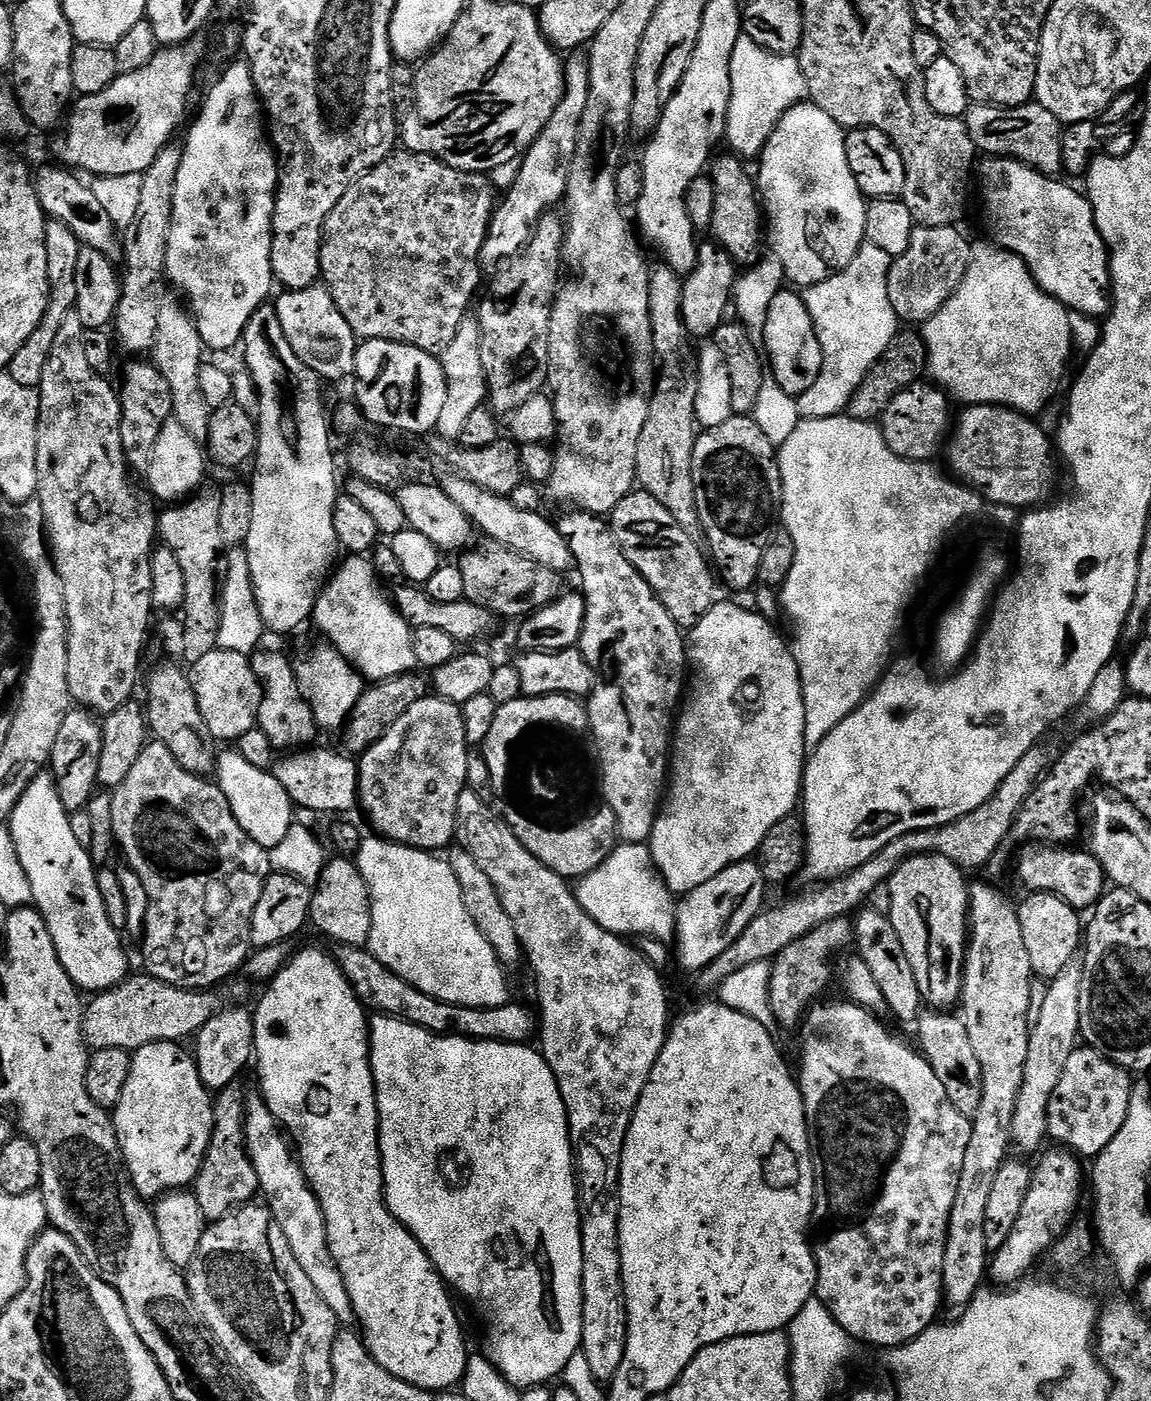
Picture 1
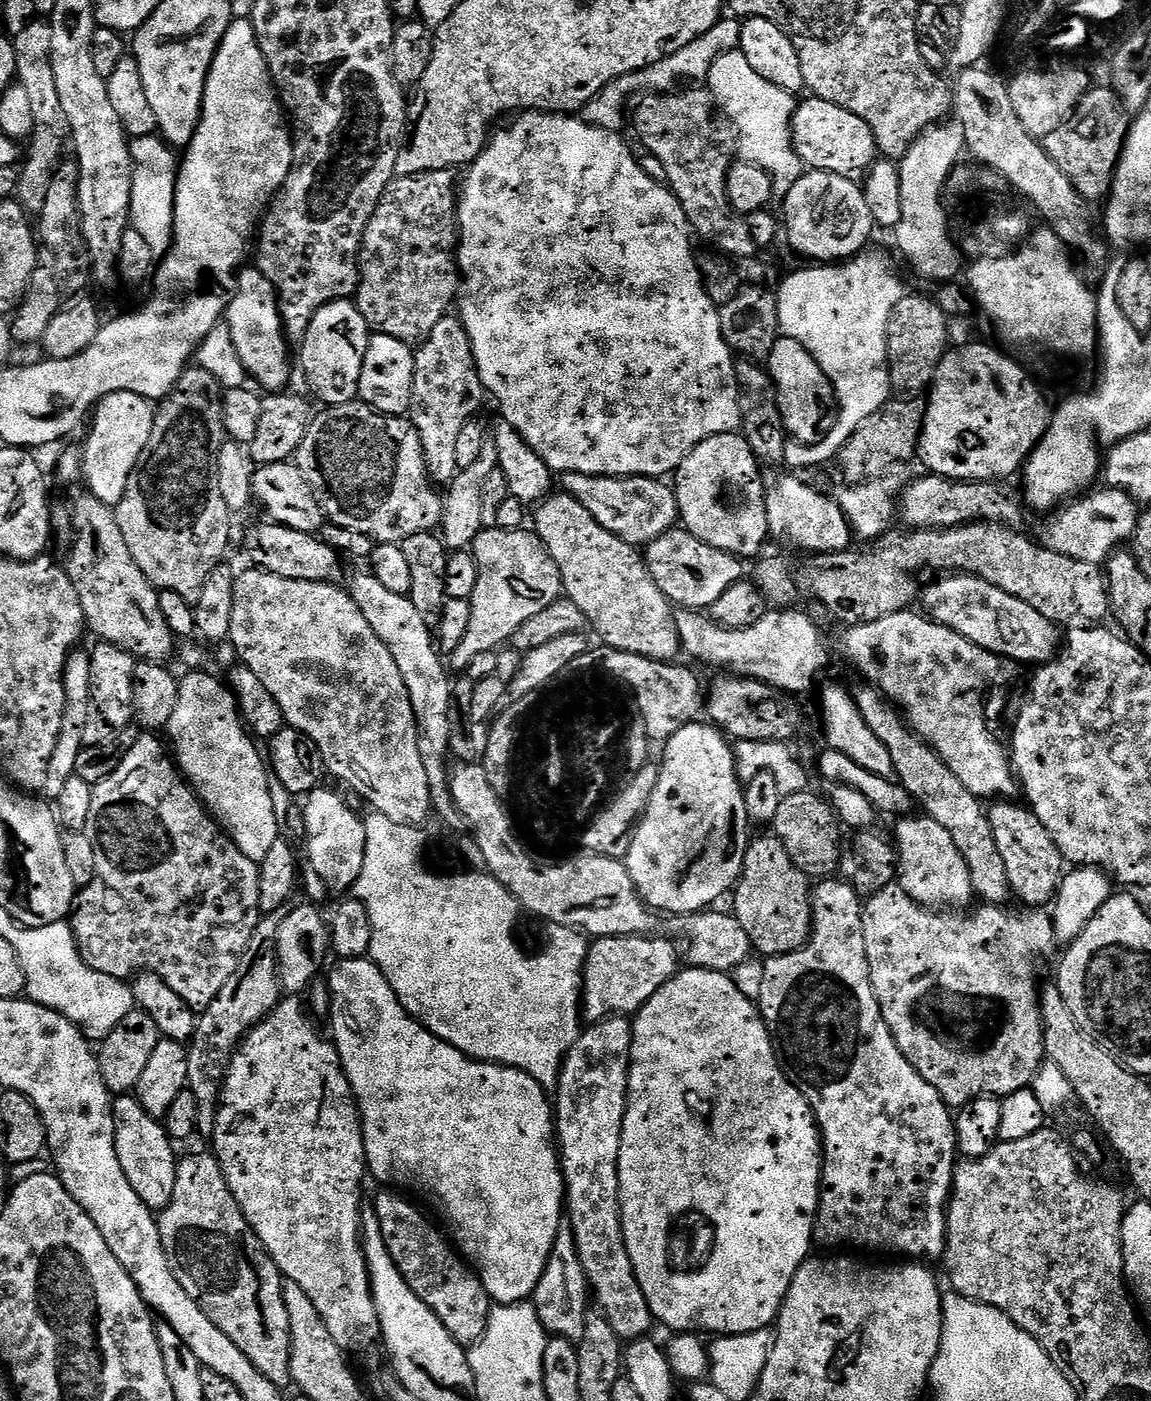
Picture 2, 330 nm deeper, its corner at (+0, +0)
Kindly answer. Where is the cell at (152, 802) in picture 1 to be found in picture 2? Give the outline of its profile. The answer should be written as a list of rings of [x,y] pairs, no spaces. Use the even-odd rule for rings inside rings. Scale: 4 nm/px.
[[[140,734],[136,741],[128,744],[128,753],[122,758],[122,762],[102,782],[98,782],[92,789],[94,803],[90,805],[90,818],[86,818],[86,826],[83,832],[90,838],[90,846],[94,846],[94,878],[84,888],[76,893],[76,903],[70,913],[72,933],[76,936],[76,944],[80,948],[80,957],[90,970],[98,974],[110,974],[110,978],[131,981],[141,972],[153,972],[158,974],[182,998],[190,1007],[203,1010],[218,998],[218,990],[226,986],[230,974],[238,970],[238,962],[242,962],[242,954],[246,954],[246,942],[250,942],[250,934],[258,926],[260,917],[260,903],[258,902],[258,878],[260,877],[260,865],[255,864],[238,846],[229,838],[227,832],[216,823],[211,812],[204,807],[196,789],[184,779],[184,773],[180,771],[175,759],[170,755],[165,741],[156,734]]]

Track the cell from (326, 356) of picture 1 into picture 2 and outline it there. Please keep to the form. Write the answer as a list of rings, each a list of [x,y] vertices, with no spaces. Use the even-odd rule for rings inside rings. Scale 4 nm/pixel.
[[[351,299],[335,300],[316,311],[314,318],[308,323],[308,328],[304,331],[303,337],[299,341],[299,344],[301,344],[298,368],[299,371],[300,368],[304,371],[304,376],[308,379],[308,388],[321,400],[321,405],[350,404],[359,397],[362,362],[366,358],[369,339],[370,329],[366,318],[362,318],[362,314]]]

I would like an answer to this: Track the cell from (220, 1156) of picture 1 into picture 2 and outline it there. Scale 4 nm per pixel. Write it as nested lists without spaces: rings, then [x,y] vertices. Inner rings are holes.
[[[280,914],[261,915],[250,942],[246,942],[246,954],[238,962],[238,970],[230,974],[226,986],[218,990],[218,998],[210,1002],[208,1008],[199,1013],[196,1032],[190,1041],[188,1053],[188,1088],[198,1102],[196,1131],[204,1138],[211,1138],[216,1125],[216,1109],[220,1106],[220,1091],[224,1085],[224,1075],[232,1061],[232,1055],[239,1048],[252,1029],[257,1028],[282,999],[280,971],[276,961],[278,946],[278,926],[282,926],[284,916]]]

